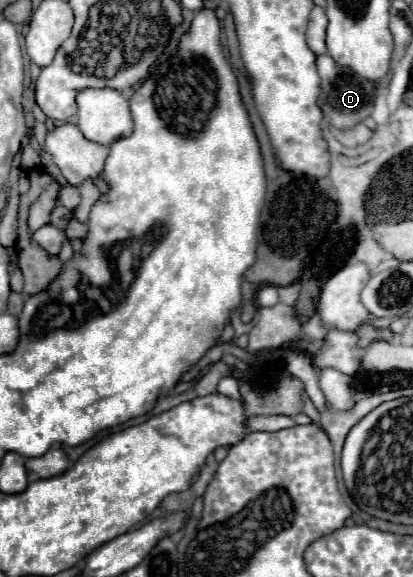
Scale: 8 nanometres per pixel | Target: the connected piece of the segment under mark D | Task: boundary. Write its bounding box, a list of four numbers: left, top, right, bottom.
[316,54,376,128]

